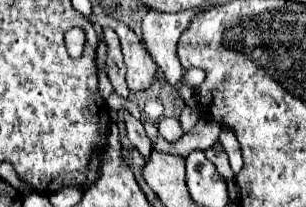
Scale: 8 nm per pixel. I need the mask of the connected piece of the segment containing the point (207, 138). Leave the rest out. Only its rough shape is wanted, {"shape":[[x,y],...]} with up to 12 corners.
{"shape":[[200,119],[176,143],[168,143],[154,123],[144,121],[156,151],[186,157],[218,143],[220,127]]}

